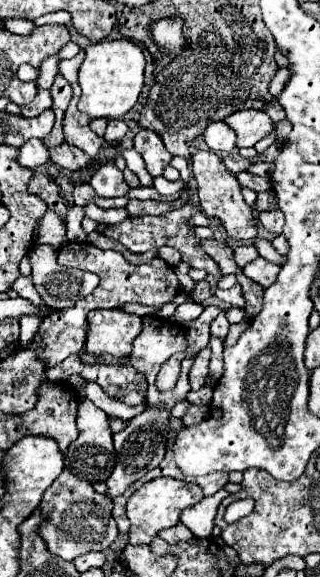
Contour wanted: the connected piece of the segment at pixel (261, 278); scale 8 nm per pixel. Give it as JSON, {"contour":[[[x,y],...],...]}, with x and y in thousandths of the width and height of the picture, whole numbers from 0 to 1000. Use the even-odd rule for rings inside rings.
{"contour":[[[806,445],[788,456],[775,456],[756,470],[763,470],[769,480],[781,480],[788,487],[800,487],[806,494],[819,494],[831,501],[831,497],[844,497],[863,487],[863,477],[875,473],[875,459],[838,456],[831,449]]]}

